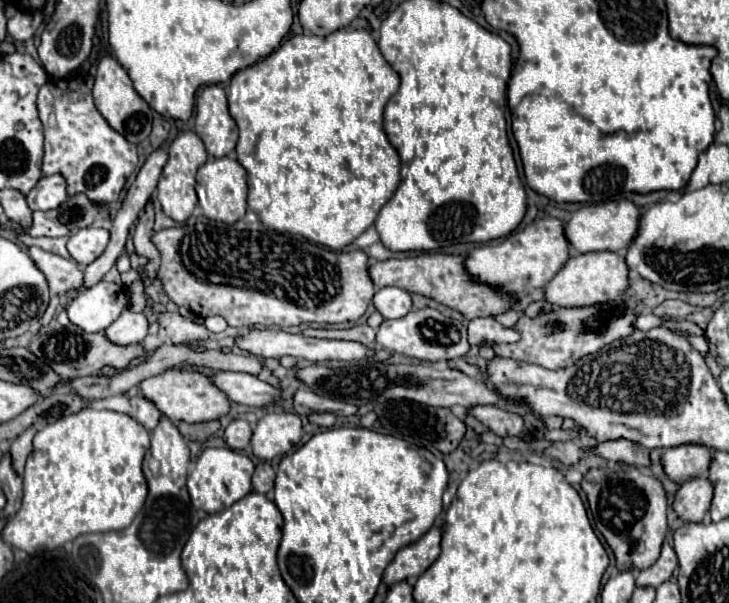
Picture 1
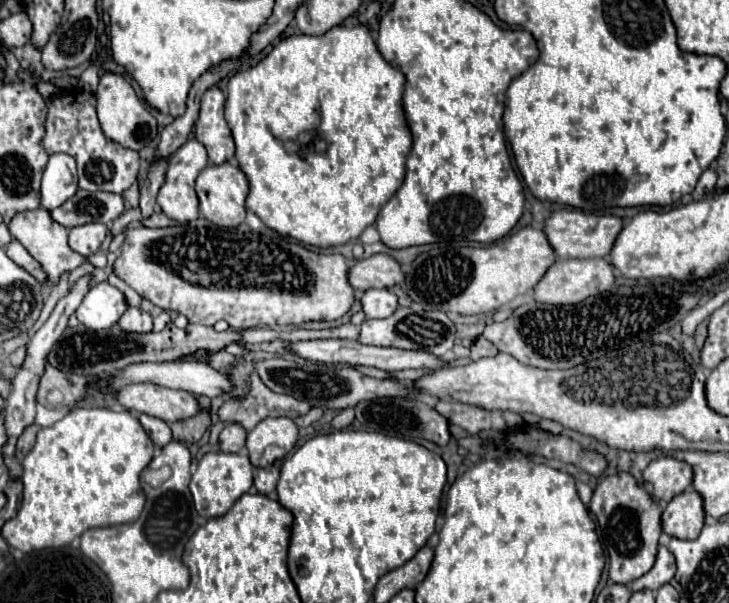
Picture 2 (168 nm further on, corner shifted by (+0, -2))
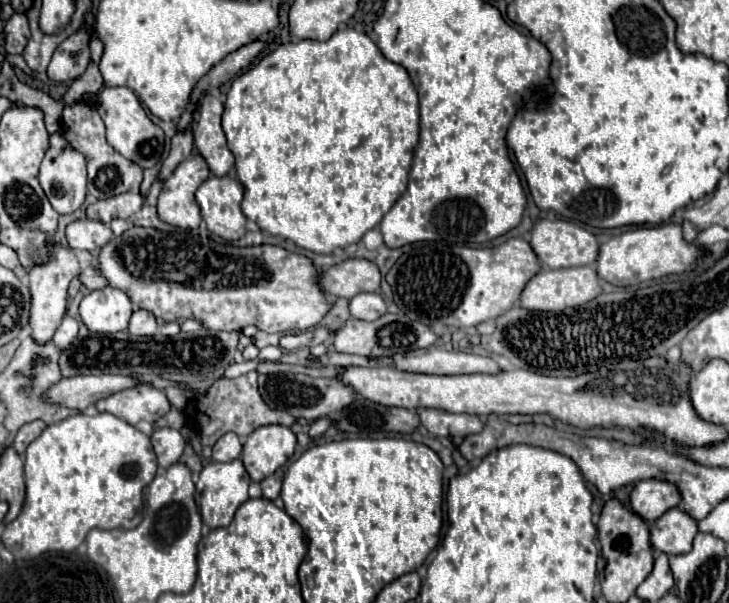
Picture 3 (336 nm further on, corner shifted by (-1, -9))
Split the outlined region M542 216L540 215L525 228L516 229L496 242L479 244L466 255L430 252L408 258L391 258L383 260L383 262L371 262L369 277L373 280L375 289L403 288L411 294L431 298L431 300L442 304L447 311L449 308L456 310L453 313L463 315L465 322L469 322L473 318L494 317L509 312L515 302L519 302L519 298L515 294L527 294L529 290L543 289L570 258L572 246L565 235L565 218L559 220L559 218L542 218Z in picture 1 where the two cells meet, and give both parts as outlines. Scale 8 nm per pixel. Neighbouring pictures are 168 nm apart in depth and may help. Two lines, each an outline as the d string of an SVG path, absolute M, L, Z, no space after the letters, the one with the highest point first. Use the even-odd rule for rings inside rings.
M542 216L521 230L516 229L496 242L479 244L468 252L465 266L469 275L491 286L499 286L507 294L527 294L529 290L543 289L569 260L572 246L565 235L565 218L559 220Z
M421 253L418 256L391 258L383 262L371 262L369 277L373 280L375 289L386 287L403 288L411 294L419 294L442 304L445 310L456 310L455 314L463 315L465 322L479 317L494 317L498 314L509 312L519 298L515 294L507 294L499 286L491 286L480 280L475 280L469 275L465 266L466 255Z

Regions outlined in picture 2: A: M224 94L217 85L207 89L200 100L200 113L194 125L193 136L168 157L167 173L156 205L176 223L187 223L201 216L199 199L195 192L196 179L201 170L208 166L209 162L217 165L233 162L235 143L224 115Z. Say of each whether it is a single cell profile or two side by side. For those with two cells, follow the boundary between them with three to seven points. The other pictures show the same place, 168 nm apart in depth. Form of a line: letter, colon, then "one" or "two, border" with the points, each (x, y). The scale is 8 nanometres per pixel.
A: two, border (193, 135), (206, 149), (209, 161)

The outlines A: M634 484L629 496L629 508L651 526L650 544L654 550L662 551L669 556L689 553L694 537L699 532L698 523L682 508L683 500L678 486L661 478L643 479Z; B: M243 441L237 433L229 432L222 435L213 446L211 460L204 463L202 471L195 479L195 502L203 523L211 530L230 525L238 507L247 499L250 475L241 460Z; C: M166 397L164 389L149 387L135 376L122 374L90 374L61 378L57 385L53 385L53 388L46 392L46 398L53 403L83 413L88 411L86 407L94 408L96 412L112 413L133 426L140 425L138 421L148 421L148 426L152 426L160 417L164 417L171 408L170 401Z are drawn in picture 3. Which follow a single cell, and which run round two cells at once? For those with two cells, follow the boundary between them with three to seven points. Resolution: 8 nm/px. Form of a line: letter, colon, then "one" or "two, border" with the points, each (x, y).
A: two, border (681, 506), (674, 506), (666, 510), (650, 525)
B: two, border (240, 458), (229, 461), (210, 461)
C: two, border (141, 384), (137, 384), (132, 388), (124, 388), (101, 398), (94, 407)

